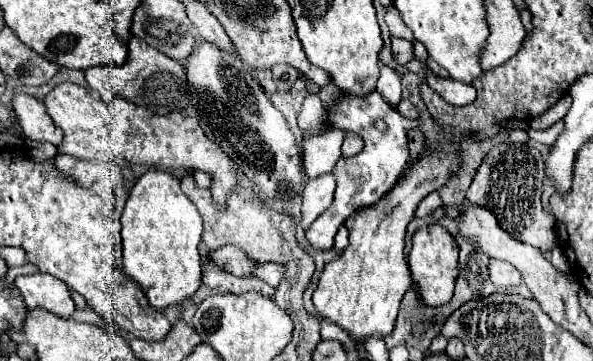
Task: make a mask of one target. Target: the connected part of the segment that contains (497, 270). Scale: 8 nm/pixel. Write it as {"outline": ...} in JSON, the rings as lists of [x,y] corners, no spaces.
{"outline":[[[501,260],[489,262],[489,278],[497,288],[511,288],[521,282],[521,274],[511,264],[505,264]]]}

